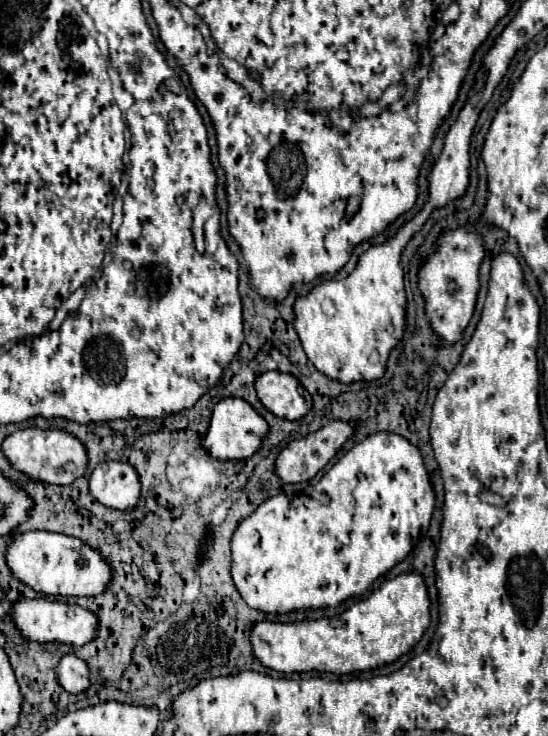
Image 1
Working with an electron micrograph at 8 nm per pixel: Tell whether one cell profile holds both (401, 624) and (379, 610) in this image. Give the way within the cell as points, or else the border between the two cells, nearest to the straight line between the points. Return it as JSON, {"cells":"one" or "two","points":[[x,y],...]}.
{"cells":"one","points":[[391,617]]}

